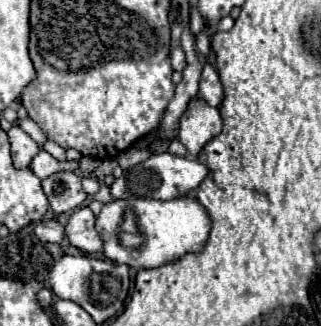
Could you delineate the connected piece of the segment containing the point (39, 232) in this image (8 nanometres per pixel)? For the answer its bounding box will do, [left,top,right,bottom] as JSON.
[32,220,64,242]

